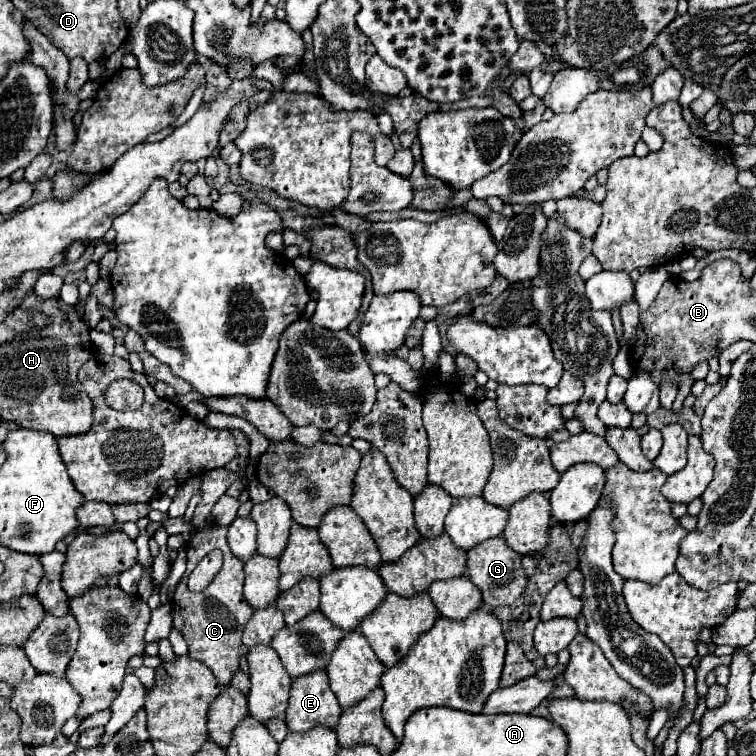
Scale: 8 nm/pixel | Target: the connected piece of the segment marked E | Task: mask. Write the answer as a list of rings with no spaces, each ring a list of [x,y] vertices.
[[[324,670],[294,678],[288,710],[284,712],[284,720],[292,732],[308,732],[316,724],[336,728],[340,712],[342,708],[328,686]]]

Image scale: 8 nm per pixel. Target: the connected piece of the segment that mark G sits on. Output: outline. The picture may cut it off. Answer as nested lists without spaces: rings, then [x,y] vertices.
[[[488,538],[488,542],[480,542],[480,546],[468,550],[468,562],[466,562],[466,576],[480,588],[482,602],[490,606],[492,610],[496,606],[512,604],[526,586],[528,576],[522,570],[520,554],[516,554],[504,538]]]

